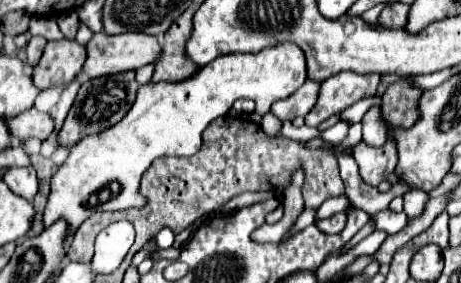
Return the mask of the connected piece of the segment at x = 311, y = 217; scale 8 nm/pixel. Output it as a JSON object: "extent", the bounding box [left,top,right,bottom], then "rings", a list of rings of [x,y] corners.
{"extent":[283,209,315,239],"rings":[[[305,209],[305,211],[297,217],[297,221],[295,221],[293,227],[289,229],[289,233],[285,233],[283,239],[289,239],[291,235],[295,235],[295,231],[303,231],[303,227],[309,227],[313,221],[315,221],[315,211],[313,211],[313,209]]]}

